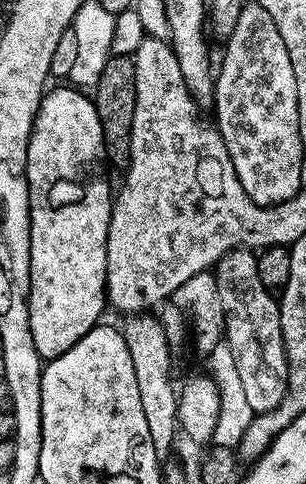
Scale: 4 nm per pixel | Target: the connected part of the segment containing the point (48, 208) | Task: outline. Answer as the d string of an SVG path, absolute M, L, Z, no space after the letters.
M64 85L46 90L41 97L41 104L37 110L37 116L33 122L33 128L29 134L29 144L27 145L27 165L23 176L29 185L29 228L31 229L31 257L29 258L29 294L27 296L27 306L29 309L29 328L33 344L37 354L42 360L48 361L67 353L71 345L75 345L86 335L92 327L98 326L100 317L107 311L107 300L105 297L105 274L107 273L107 229L109 228L109 218L113 212L114 196L109 195L109 179L105 176L107 159L105 154L105 138L103 129L99 125L99 113L97 106L93 104L92 98L84 90L72 85Z

